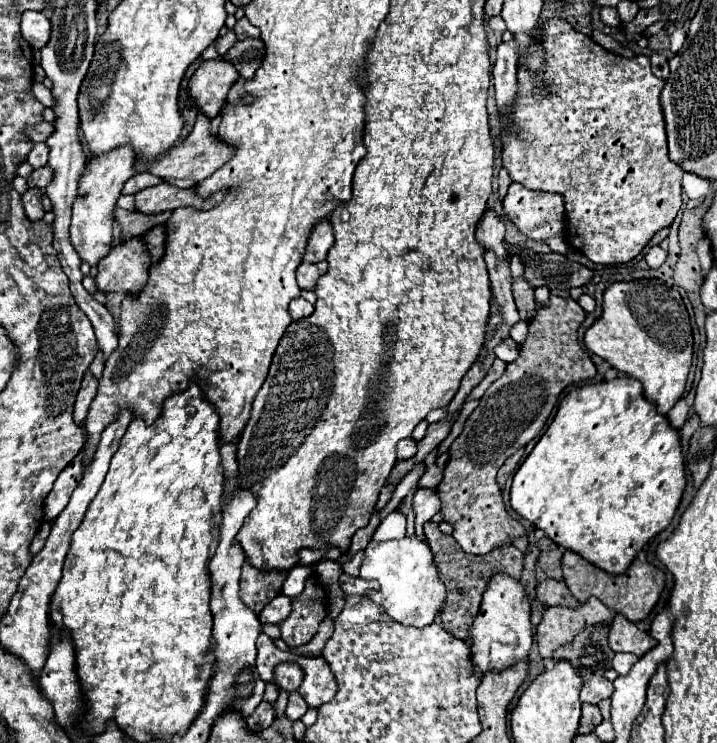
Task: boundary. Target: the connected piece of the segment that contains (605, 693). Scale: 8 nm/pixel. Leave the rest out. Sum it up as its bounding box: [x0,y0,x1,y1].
[581,676,611,704]

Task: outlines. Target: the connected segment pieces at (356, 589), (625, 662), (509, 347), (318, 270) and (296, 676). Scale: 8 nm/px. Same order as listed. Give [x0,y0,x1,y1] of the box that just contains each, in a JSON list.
[[339,574,375,596],[613,654,639,674],[495,338,519,362],[297,262,327,290],[273,664,301,694]]

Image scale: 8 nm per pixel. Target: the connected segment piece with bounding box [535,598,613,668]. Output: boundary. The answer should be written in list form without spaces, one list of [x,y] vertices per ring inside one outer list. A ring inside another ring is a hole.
[[[589,598],[587,602],[581,602],[577,608],[565,606],[545,608],[535,636],[545,666],[549,668],[553,664],[553,650],[561,644],[571,642],[575,632],[581,632],[585,626],[599,626],[611,620],[613,620],[611,610],[597,598]]]

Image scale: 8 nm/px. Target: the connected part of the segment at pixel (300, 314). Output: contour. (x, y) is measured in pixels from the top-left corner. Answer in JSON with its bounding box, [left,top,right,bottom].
[289,298,313,320]

